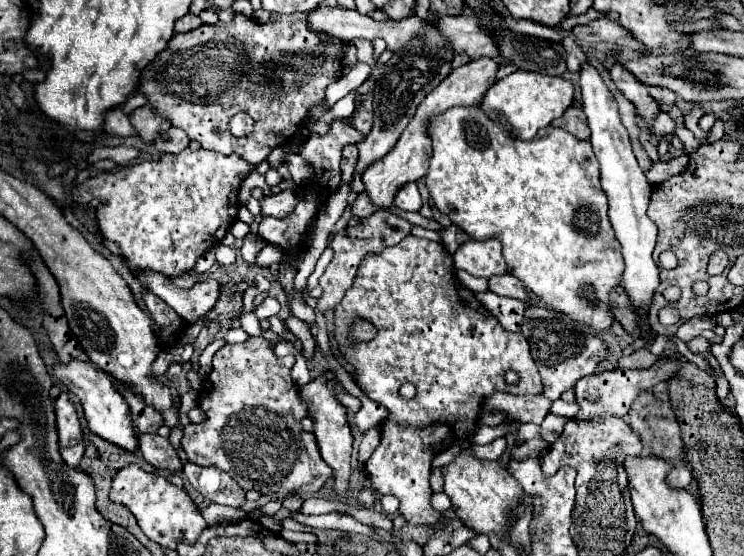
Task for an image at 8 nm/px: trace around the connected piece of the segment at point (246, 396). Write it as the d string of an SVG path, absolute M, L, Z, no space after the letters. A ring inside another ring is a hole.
M248 337L244 343L224 345L214 355L214 369L198 395L198 407L204 409L206 421L184 427L182 445L188 459L202 467L218 467L230 473L244 491L256 489L272 499L316 493L332 477L332 469L320 457L314 435L300 425L300 419L306 415L306 405L298 397L298 385L290 377L294 361L292 355L276 357L264 337Z

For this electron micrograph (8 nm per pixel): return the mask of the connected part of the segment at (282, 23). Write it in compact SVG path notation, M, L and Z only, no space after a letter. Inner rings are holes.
M236 13L232 25L216 23L188 33L176 33L168 41L168 47L144 67L136 93L148 99L156 115L170 121L172 127L186 131L204 149L224 155L236 153L244 161L258 165L270 155L272 147L286 143L298 131L308 107L322 101L326 85L338 79L338 69L342 69L342 41L324 33L310 33L306 29L306 13L272 15L268 23ZM238 111L246 111L254 119L254 131L242 139L236 139L228 131L228 121Z

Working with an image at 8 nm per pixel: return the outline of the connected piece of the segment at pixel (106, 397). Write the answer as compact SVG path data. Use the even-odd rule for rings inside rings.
M72 359L70 363L62 363L58 361L54 365L54 377L64 383L68 387L70 393L74 393L82 407L84 407L84 415L88 419L90 431L98 437L104 437L106 441L124 447L126 451L136 451L138 449L138 437L136 437L136 429L130 417L130 409L124 401L124 397L118 393L118 389L114 389L112 379L102 373L98 367L94 367L90 361L76 361Z

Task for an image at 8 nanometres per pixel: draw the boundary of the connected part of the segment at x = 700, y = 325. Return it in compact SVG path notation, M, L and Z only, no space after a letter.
M692 317L690 321L686 321L684 325L678 327L676 337L682 339L684 343L688 343L688 341L692 341L694 337L698 337L702 331L706 331L706 329L714 329L714 327L716 327L714 317Z

